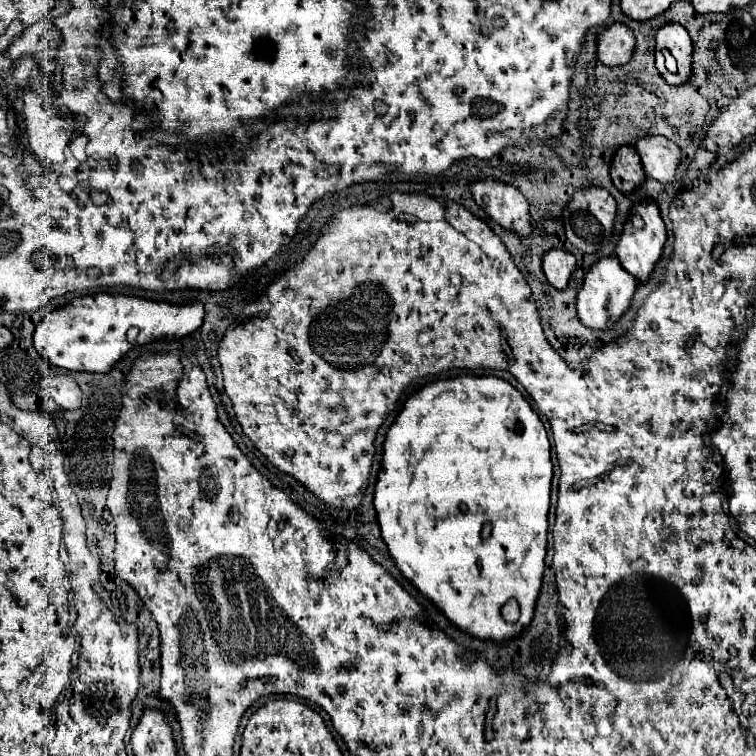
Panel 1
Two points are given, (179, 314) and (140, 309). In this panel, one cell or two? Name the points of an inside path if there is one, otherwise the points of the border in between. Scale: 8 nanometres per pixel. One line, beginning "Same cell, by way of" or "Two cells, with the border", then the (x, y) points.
Same cell, by way of (177, 321)

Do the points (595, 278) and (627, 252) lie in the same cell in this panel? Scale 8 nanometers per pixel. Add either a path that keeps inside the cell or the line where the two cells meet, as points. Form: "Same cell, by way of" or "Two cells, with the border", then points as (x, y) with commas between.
Two cells, with the border (614, 255), (620, 260), (622, 267), (630, 275), (633, 275), (634, 279), (638, 280), (639, 284)

